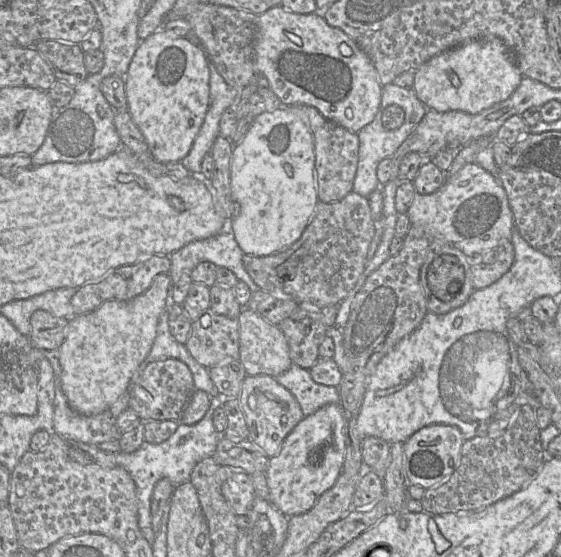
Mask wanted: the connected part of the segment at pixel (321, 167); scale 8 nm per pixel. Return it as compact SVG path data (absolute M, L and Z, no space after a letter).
M293 105L291 111L309 128L314 141L315 152L315 188L319 201L336 202L353 189L358 165L359 139L354 133L328 119L312 106Z

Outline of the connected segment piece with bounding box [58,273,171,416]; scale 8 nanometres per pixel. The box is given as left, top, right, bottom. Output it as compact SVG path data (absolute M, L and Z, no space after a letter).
M168 273L157 275L151 286L129 300L107 300L95 310L70 317L59 347L59 386L69 406L91 416L109 408L128 390L132 375L150 352L161 312L171 296Z

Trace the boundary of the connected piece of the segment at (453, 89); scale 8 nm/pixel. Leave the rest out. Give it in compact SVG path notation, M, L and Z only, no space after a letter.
M486 38L450 48L422 64L416 69L412 88L428 110L438 112L458 110L475 115L508 99L517 89L522 78L513 54L505 43L499 38Z

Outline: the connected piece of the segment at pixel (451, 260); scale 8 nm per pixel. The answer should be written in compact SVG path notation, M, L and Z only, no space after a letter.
M449 254L435 257L427 271L430 292L445 302L459 293L463 280L463 267L455 256Z

